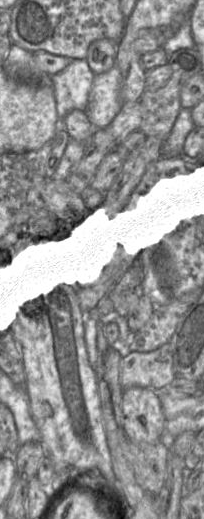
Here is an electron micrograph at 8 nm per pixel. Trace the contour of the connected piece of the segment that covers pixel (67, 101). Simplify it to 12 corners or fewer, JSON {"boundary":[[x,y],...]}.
{"boundary":[[86,60],[51,76],[58,114],[84,112],[94,126],[94,81]]}

